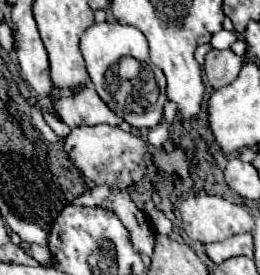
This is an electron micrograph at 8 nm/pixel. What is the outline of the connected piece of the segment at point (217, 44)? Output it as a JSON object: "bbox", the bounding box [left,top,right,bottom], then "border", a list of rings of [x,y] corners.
{"bbox":[210,30,236,50],"border":[[[220,30],[212,36],[210,44],[212,48],[218,48],[218,50],[224,50],[224,48],[230,48],[232,42],[236,42],[236,34],[234,32],[228,32],[228,30]]]}

